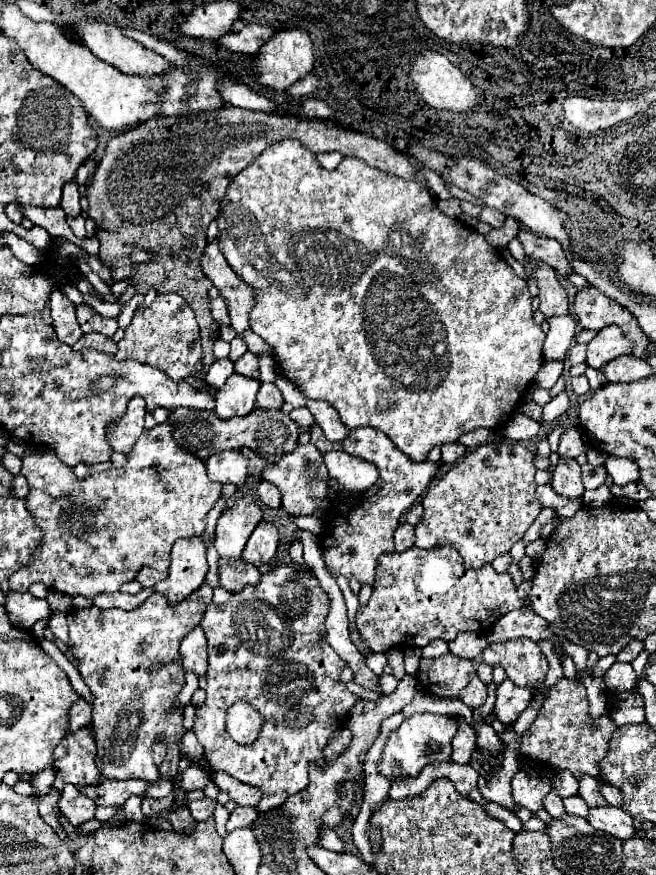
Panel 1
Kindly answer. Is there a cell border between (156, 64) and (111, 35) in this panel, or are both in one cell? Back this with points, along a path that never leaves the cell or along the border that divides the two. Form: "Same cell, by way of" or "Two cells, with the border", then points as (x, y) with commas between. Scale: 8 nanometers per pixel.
Same cell, by way of (131, 57)

